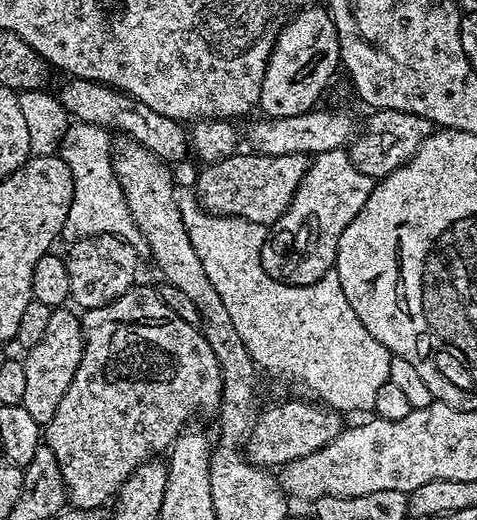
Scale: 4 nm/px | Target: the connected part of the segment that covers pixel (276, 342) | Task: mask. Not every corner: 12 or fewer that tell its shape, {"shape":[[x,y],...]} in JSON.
{"shape":[[180,203],[258,370],[368,414],[391,354],[336,271],[261,266],[266,226]]}

